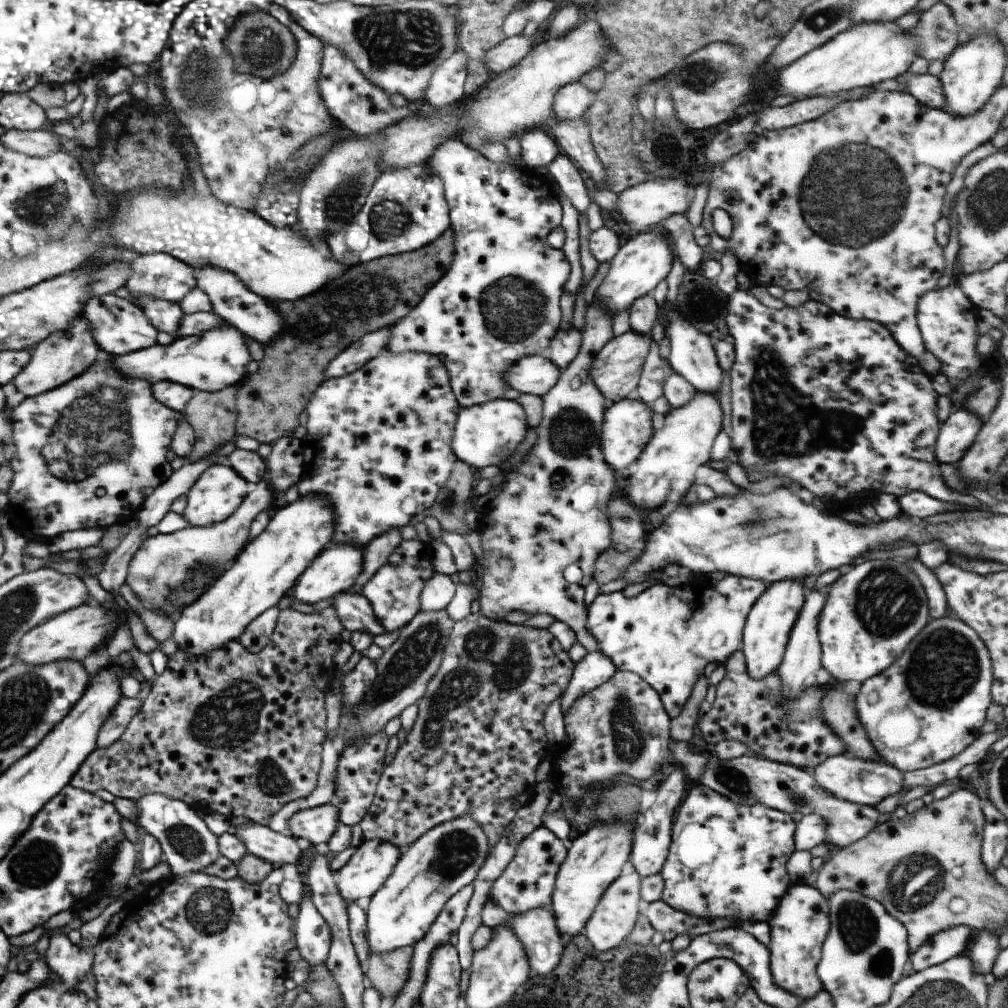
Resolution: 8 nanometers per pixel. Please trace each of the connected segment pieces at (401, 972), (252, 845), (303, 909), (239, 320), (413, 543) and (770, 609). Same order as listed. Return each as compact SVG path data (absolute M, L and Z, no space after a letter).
M398 948L384 955L370 955L365 976L381 995L385 1006L399 996L409 978L414 948Z
M258 823L242 824L240 828L234 827L232 831L244 842L248 853L270 862L274 868L287 864L296 866L301 861L302 850L296 839L289 834L275 832Z
M311 892L303 894L295 924L298 952L310 965L325 963L332 941L332 930L316 910Z
M197 265L194 268L194 279L197 287L208 295L212 302L213 311L218 317L235 327L241 335L248 336L263 346L282 330L282 318L268 306L268 302L258 294L252 293L236 274L211 265Z
M418 539L403 540L388 557L387 563L362 586L362 596L370 601L374 616L386 632L404 628L420 612L420 594L426 582L436 574L432 562L433 552L429 543Z
M780 580L772 582L754 602L747 614L743 628L742 654L745 656L748 676L754 681L770 679L782 662L790 632L805 601L806 588L802 580Z

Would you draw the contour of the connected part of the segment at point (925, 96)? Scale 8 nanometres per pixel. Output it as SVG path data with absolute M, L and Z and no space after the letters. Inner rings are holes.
M907 71L900 76L899 81L904 82L906 84L905 91L912 94L921 103L935 109L944 108L946 98L944 98L942 83L937 76L932 76L930 73L921 75Z

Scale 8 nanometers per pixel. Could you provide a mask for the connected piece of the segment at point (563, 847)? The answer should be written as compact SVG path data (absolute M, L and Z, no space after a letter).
M538 827L526 840L516 848L516 856L506 870L496 879L490 898L508 914L524 914L528 910L551 906L554 894L556 875L568 852L568 842L564 842L552 831Z

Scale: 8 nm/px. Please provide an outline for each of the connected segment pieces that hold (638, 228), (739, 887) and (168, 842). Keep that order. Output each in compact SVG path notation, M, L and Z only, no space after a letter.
M666 179L650 180L618 194L618 207L623 220L631 227L632 232L641 233L646 228L658 227L661 220L672 216L672 214L682 214L688 211L688 185L683 180Z
M696 784L682 800L673 820L670 850L660 871L664 883L661 899L682 915L712 918L738 914L754 922L768 922L791 885L786 862L795 850L795 830L795 820L785 812L763 804L748 806L746 801L734 802L707 786Z
M152 793L136 799L136 806L138 806L138 814L136 814L136 822L133 823L142 826L158 840L172 875L181 877L190 872L202 871L218 859L220 855L218 836L208 829L203 821L203 814L185 802Z

